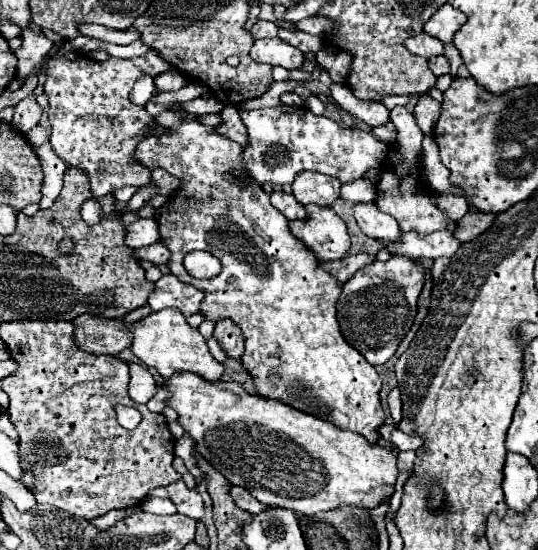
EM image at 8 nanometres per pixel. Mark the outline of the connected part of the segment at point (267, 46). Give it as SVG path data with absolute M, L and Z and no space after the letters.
M278 37L254 41L250 57L258 63L268 63L272 67L280 65L286 69L300 69L304 63L304 53Z

